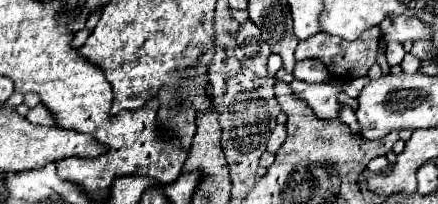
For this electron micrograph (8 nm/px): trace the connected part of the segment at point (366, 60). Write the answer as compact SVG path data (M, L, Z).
M371 27L369 31L365 31L361 37L357 37L355 41L347 41L347 39L337 39L329 33L317 33L305 41L299 41L297 49L295 49L295 59L319 59L325 63L325 67L331 71L333 77L341 79L341 81L351 81L355 77L363 77L367 75L369 67L377 61L377 47L379 47L379 39L381 39L381 31L379 27Z

